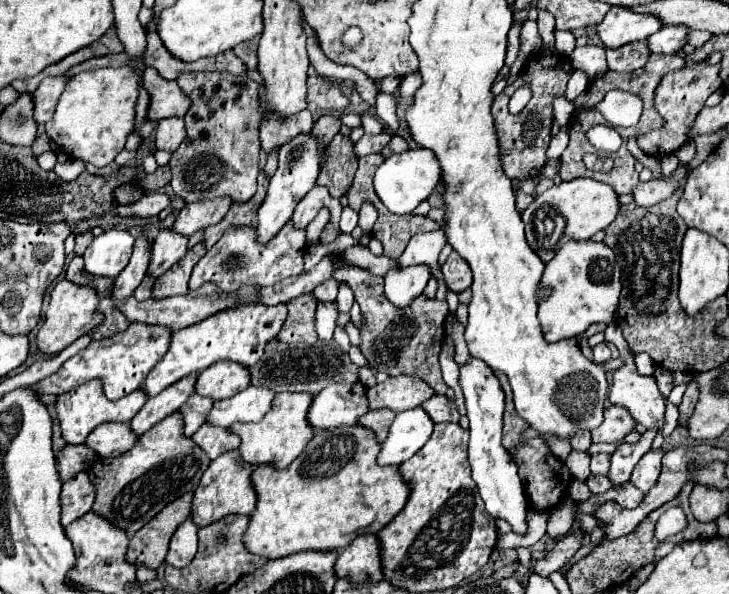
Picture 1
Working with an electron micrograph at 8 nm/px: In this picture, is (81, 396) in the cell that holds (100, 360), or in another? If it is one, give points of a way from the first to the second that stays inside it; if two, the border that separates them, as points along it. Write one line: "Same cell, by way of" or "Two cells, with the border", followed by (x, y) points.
Two cells, with the border (58, 396), (97, 378), (102, 380), (104, 393), (112, 401), (117, 401), (142, 388)

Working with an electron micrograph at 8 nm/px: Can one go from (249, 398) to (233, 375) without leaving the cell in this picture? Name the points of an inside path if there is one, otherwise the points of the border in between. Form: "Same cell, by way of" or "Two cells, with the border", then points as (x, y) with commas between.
Two cells, with the border (215, 400), (222, 400), (233, 397), (234, 395), (236, 395), (236, 393), (239, 393), (240, 391), (247, 389), (251, 384)

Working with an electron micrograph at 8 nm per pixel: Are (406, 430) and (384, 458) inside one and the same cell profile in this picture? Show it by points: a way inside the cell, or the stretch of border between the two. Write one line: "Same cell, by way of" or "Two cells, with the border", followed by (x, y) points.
Same cell, by way of (398, 444)

